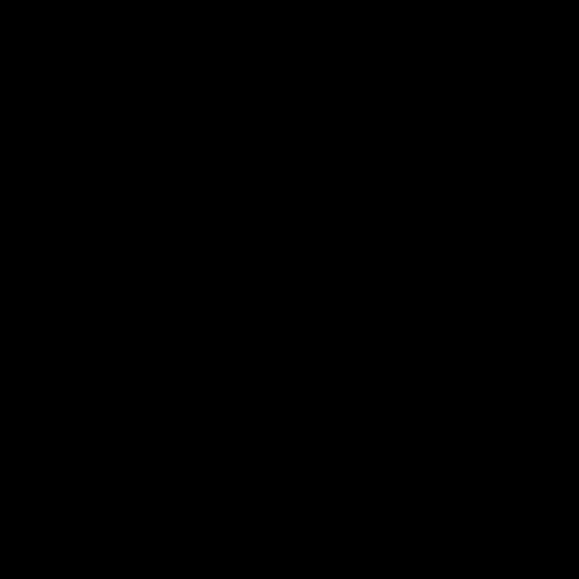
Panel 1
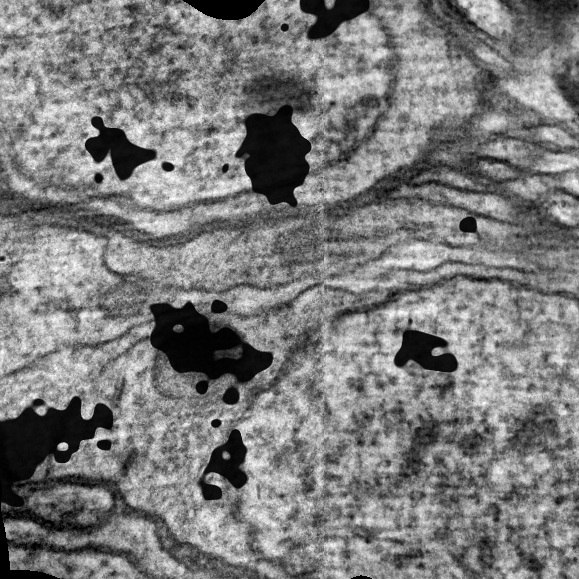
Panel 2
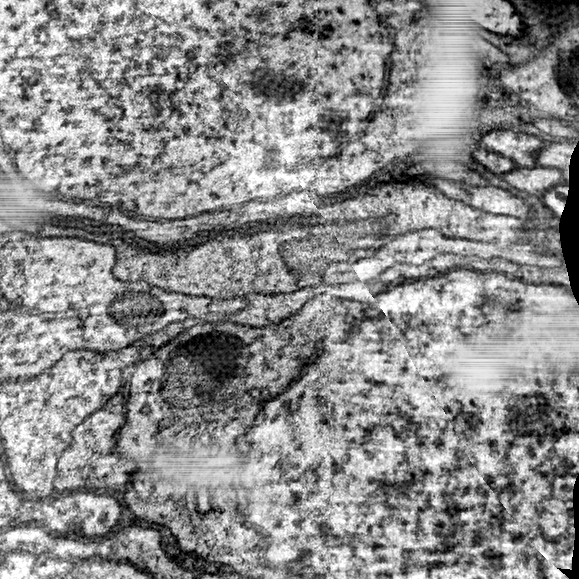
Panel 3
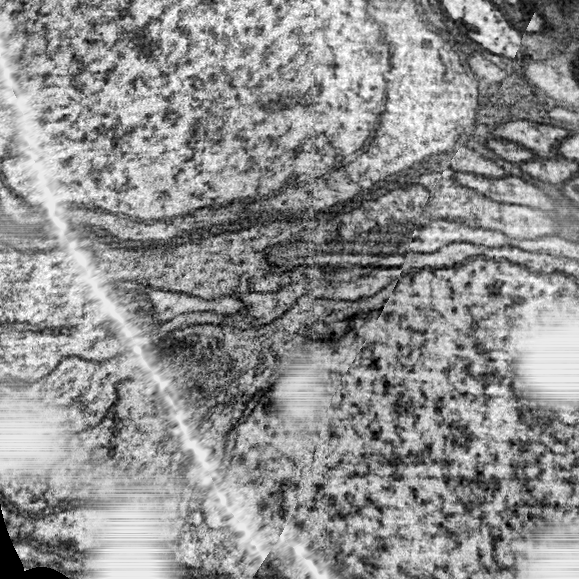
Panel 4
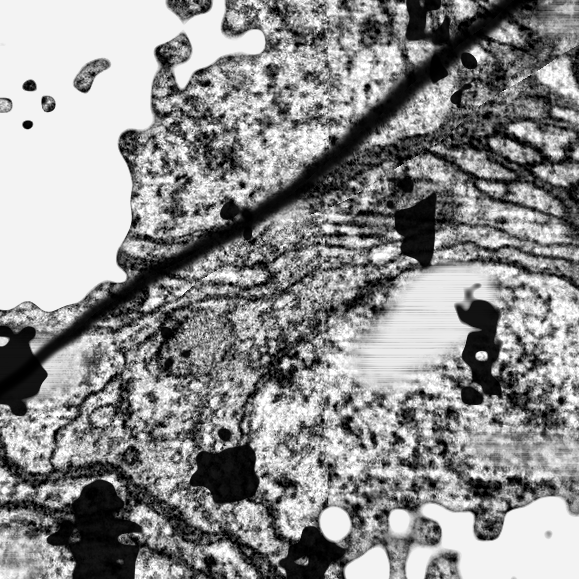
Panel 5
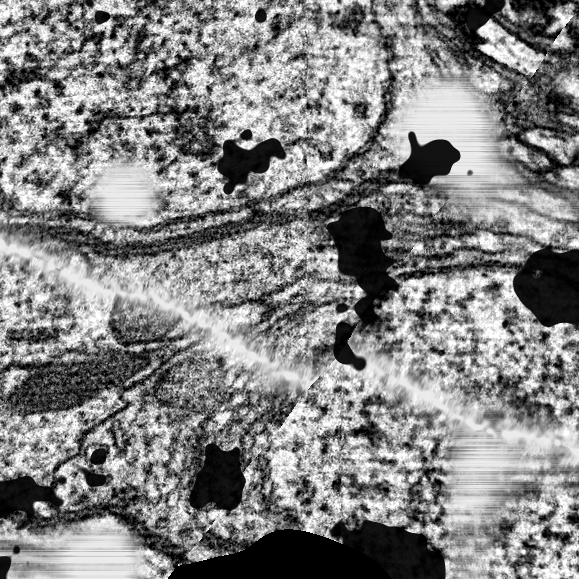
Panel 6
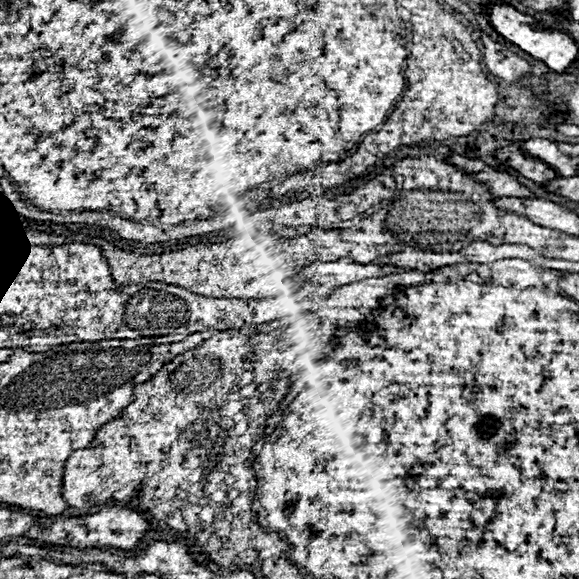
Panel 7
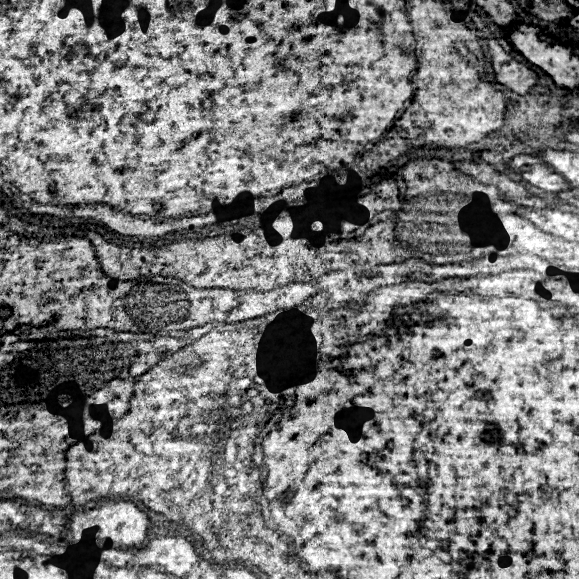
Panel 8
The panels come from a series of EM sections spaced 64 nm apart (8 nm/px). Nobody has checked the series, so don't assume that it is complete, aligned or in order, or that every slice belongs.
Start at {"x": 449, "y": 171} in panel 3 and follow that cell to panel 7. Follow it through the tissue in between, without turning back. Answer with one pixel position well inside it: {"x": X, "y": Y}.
{"x": 501, "y": 184}

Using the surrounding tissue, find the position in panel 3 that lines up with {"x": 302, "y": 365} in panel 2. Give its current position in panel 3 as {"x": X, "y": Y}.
{"x": 308, "y": 374}

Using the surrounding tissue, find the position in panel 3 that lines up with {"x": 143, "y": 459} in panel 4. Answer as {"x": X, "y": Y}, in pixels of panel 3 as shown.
{"x": 153, "y": 449}

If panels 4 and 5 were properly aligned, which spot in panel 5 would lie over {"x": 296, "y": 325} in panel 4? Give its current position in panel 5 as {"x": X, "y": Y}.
{"x": 304, "y": 293}

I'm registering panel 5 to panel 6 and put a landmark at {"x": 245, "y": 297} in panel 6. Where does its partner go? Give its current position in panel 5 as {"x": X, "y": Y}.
{"x": 261, "y": 259}

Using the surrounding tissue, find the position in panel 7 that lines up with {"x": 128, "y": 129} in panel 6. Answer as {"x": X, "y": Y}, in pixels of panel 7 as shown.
{"x": 149, "y": 125}

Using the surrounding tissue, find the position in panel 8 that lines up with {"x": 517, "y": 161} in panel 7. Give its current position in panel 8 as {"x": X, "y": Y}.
{"x": 521, "y": 169}

